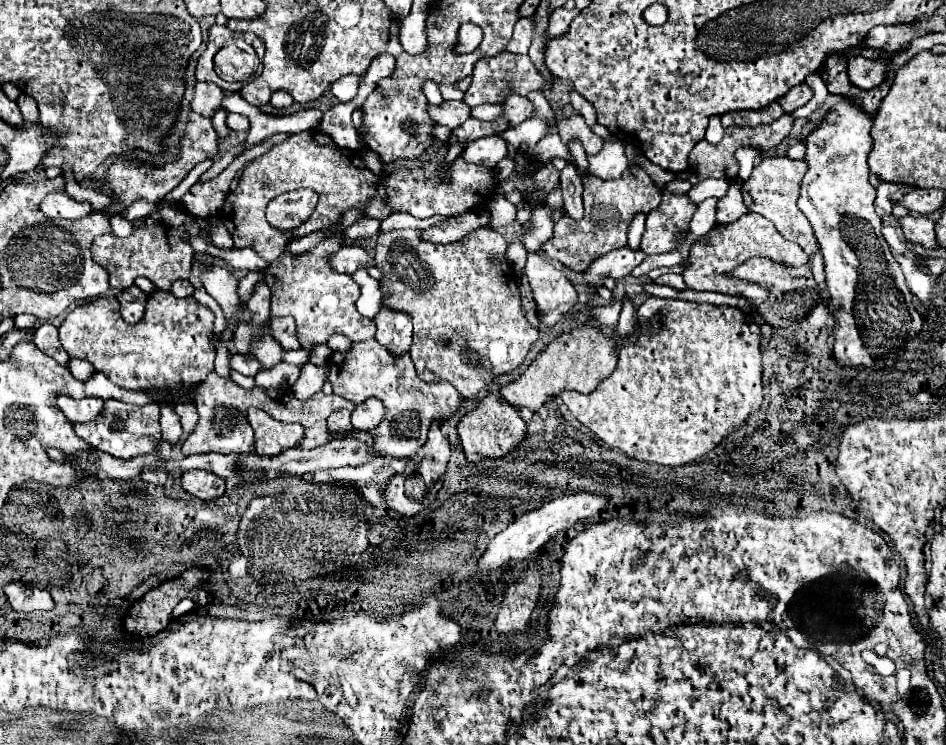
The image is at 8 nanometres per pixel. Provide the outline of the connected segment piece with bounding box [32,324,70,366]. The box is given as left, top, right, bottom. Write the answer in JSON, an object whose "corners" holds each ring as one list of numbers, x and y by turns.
{"corners":[[42,324,40,328,34,330,34,336,32,336,32,344,42,350,46,356,54,358,56,362,60,362,62,366,68,362,68,354,66,350,62,348,60,340,58,340,58,328,52,326,52,324]]}

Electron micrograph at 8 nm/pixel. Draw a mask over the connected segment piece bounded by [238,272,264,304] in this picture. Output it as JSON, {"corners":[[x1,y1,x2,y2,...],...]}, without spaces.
{"corners":[[248,272,248,274,240,280,240,284,238,284,238,296,240,296,240,300,242,300,244,304,246,304,248,298,252,296,254,286,260,282,260,278,264,280,264,272]]}

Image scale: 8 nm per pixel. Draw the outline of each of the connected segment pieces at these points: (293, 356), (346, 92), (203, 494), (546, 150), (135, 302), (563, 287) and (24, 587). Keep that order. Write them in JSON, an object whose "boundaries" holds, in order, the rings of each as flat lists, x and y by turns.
{"boundaries":[[[294,350,294,352,282,352,284,354,284,362,288,362,288,364,298,364,298,366,304,366,304,364,308,364,308,360,310,360,310,352,306,352,306,350]],[[344,76,340,78,338,82,334,82,330,88,332,88,332,94,340,100,340,102,350,102,356,92,358,92,358,86,360,86,360,80,362,76]],[[198,470,192,474,186,472,182,476,182,484,190,494,194,494,196,498,200,498,204,502,210,502,210,500,214,500,226,492,224,478,220,478,216,474,208,474,204,470]],[[548,120,548,126,550,126,550,134,546,134,538,144,536,144,536,150,534,150,534,156,540,160,540,162,550,162,550,158,558,156,558,158,564,158,568,160,568,150,564,146,564,142,560,140,560,134,558,134,558,128,556,128,556,120]],[[134,284,128,290,118,294,118,302,120,302,120,314,126,322,138,322,138,318,142,318,144,314,144,306,146,306,146,294]],[[528,254,524,270,534,292,538,320,546,328,554,328,576,306,576,290,570,280,540,254]],[[10,582,6,584,6,598,16,612,46,612,54,608,54,602,46,590,30,584]]]}

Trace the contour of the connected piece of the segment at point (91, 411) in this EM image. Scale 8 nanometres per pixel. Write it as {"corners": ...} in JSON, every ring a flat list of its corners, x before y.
{"corners":[[58,396,56,404,76,424,90,422,90,420,98,418,100,412,102,412,102,408,104,408,104,400,102,398,74,400,74,398,68,398,68,396]]}

